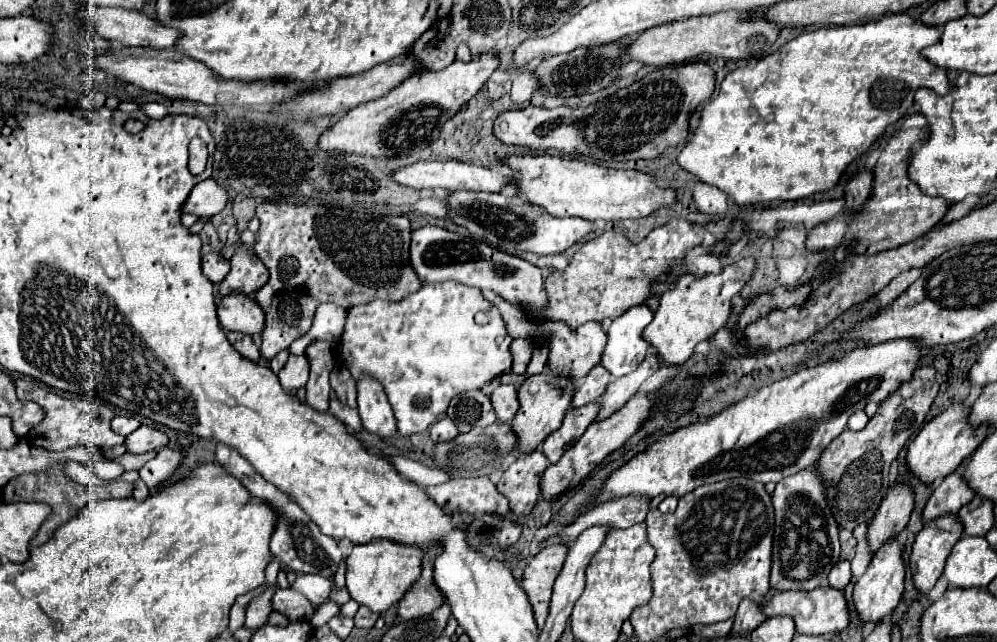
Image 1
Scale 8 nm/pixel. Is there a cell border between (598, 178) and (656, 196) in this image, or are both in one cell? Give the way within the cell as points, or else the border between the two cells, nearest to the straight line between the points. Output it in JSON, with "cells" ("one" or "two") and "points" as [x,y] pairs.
{"cells":"one","points":[[626,193]]}

